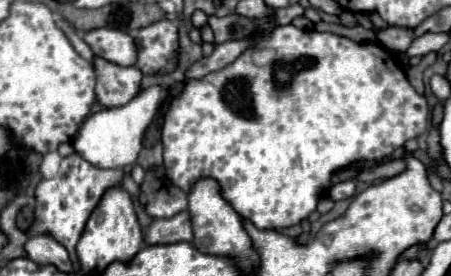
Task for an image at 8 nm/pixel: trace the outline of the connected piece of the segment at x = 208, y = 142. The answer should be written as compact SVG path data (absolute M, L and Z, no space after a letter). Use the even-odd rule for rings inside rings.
M294 25L278 27L274 29L266 39L256 43L254 47L248 47L234 63L222 67L220 71L214 71L206 75L204 79L194 79L186 83L186 91L182 91L180 99L174 99L162 127L162 143L164 143L164 169L168 179L184 189L190 191L192 183L200 177L212 177L220 183L224 197L230 201L230 205L248 221L252 221L262 231L276 231L276 229L288 229L294 225L300 225L304 219L310 217L312 211L316 211L318 199L332 187L330 179L332 175L348 165L354 165L358 161L376 161L382 157L392 155L398 147L402 147L408 139L414 139L426 131L428 125L428 107L426 99L414 91L410 81L406 79L404 71L396 65L394 57L376 43L354 43L346 37L338 37L332 33L318 33L318 31L302 31ZM258 53L264 57L262 65L258 65Z

